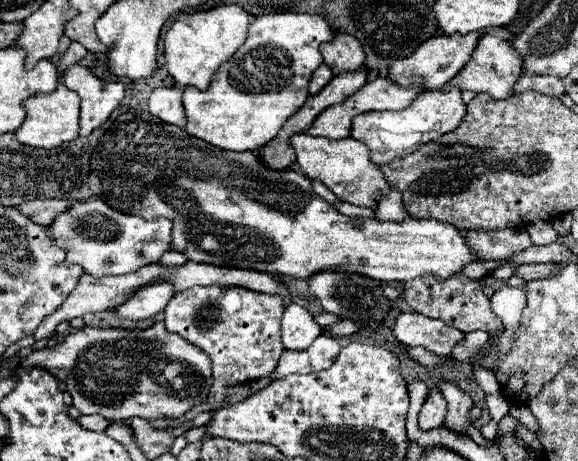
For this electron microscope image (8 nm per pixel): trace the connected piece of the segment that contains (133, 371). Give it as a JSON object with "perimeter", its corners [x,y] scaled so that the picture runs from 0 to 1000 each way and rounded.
{"perimeter":[[[270,698],[256,716],[176,716],[176,711],[142,711],[111,733],[111,742],[73,755],[66,764],[55,764],[42,781],[35,781],[38,803],[52,798],[76,798],[100,824],[107,824],[118,837],[118,850],[125,855],[128,885],[135,885],[142,898],[173,898],[183,911],[221,911],[221,907],[273,907],[273,902],[294,902],[311,907],[318,894],[325,894],[332,881],[356,868],[356,850],[363,846],[363,785],[360,772],[332,755],[322,738],[315,738],[308,725],[287,720],[280,698]]]}

